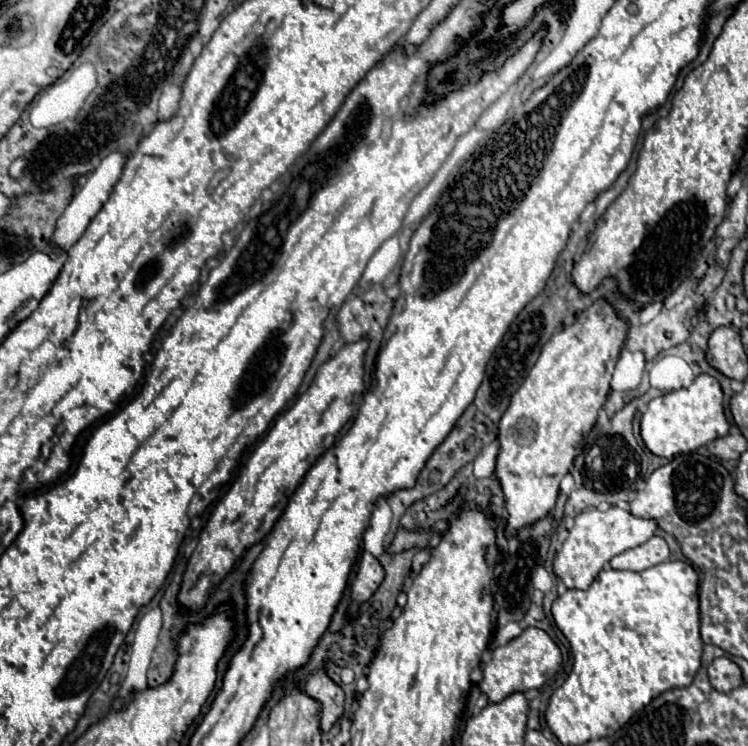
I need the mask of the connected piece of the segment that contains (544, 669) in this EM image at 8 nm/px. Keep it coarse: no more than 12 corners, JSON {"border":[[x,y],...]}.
{"border":[[539,628],[493,650],[479,690],[497,704],[541,688],[561,664]]}

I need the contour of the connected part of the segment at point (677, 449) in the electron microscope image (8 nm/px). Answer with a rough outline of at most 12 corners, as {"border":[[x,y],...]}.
{"border":[[699,374],[647,404],[641,438],[661,458],[727,436],[723,392]]}

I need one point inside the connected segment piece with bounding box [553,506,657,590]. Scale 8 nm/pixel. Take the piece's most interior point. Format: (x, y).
(597, 536)

